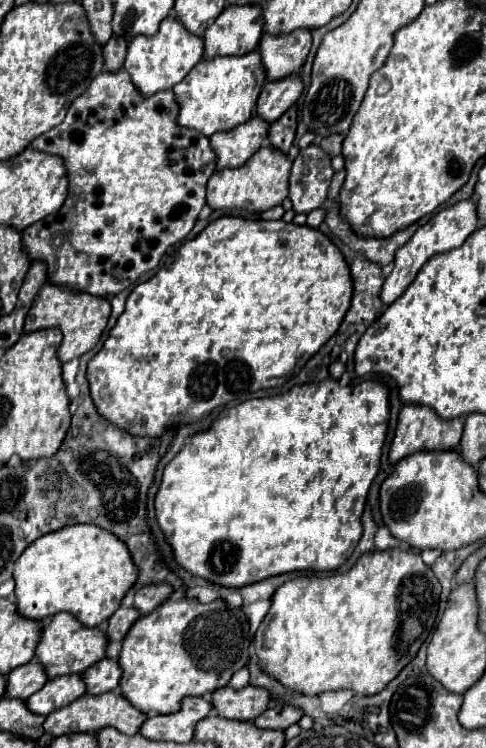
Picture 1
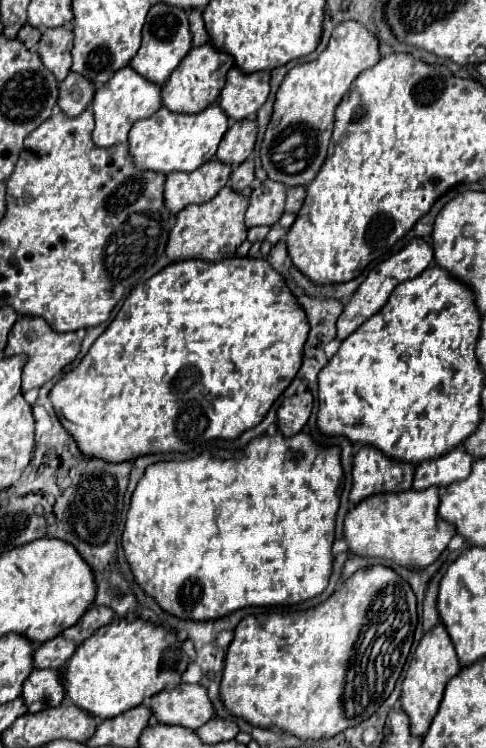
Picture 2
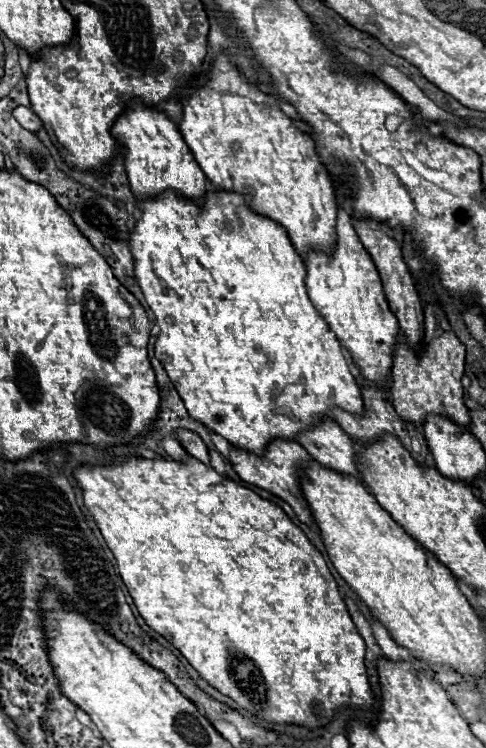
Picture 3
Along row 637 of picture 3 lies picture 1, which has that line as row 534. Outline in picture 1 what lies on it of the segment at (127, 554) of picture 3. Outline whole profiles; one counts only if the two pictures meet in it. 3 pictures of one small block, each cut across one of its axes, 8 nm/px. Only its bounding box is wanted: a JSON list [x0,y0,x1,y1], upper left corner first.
[154,378,388,588]

